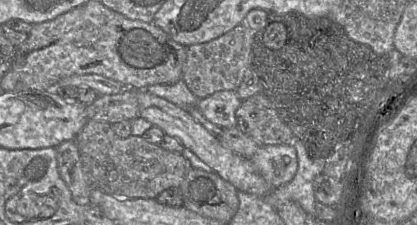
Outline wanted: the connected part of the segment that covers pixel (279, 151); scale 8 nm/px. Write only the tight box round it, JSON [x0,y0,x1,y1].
[249,145,298,189]

